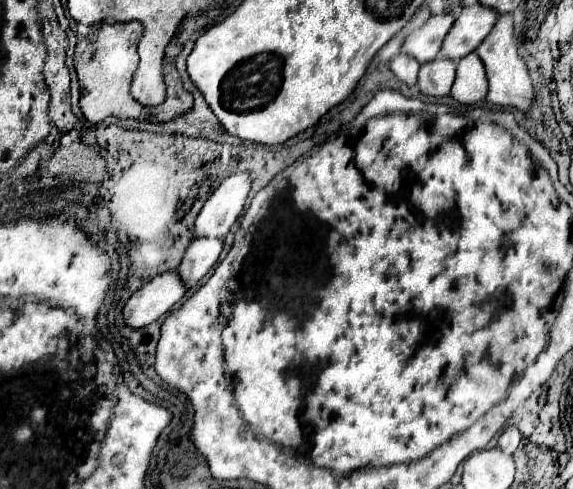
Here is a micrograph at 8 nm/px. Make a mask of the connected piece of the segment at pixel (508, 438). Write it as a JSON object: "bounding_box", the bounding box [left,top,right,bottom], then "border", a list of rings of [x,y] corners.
{"bounding_box":[499,426,521,454],"border":[[[515,426],[507,428],[507,430],[499,436],[499,448],[501,448],[503,452],[507,452],[507,454],[513,454],[513,452],[517,450],[519,442],[521,442],[521,432],[519,432]]]}

